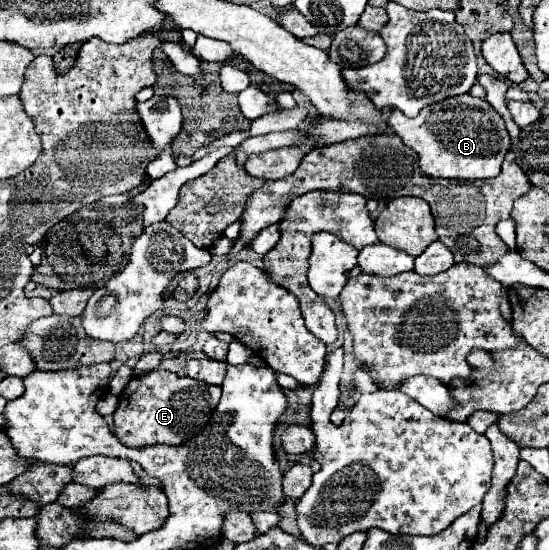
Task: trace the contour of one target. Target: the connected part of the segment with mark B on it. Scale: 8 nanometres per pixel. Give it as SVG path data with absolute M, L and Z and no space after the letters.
M469 93L427 105L413 119L399 113L399 109L393 109L387 123L403 143L419 155L419 167L429 177L463 181L495 177L501 171L501 163L511 145L499 113L495 113L485 99L471 97Z

